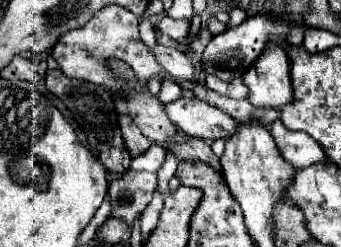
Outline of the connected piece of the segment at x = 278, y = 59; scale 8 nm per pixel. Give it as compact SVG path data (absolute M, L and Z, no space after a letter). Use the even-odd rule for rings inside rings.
M268 42L258 62L242 74L242 82L250 88L250 102L254 106L280 108L292 100L290 58L276 42Z

